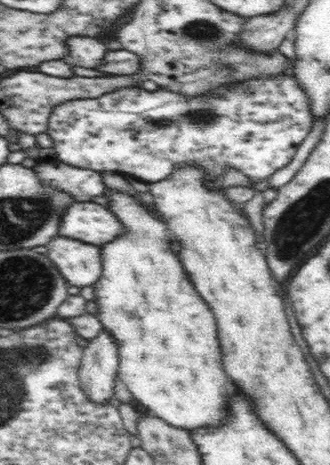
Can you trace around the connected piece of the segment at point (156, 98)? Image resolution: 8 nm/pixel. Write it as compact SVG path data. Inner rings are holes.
M286 76L251 77L235 90L219 88L215 94L184 96L169 89L143 90L142 86L119 88L95 98L69 99L65 108L57 108L49 136L55 158L73 167L95 172L123 173L149 184L169 179L182 165L205 168L219 176L223 166L235 166L255 182L289 164L301 141L313 128L311 101L299 80Z

